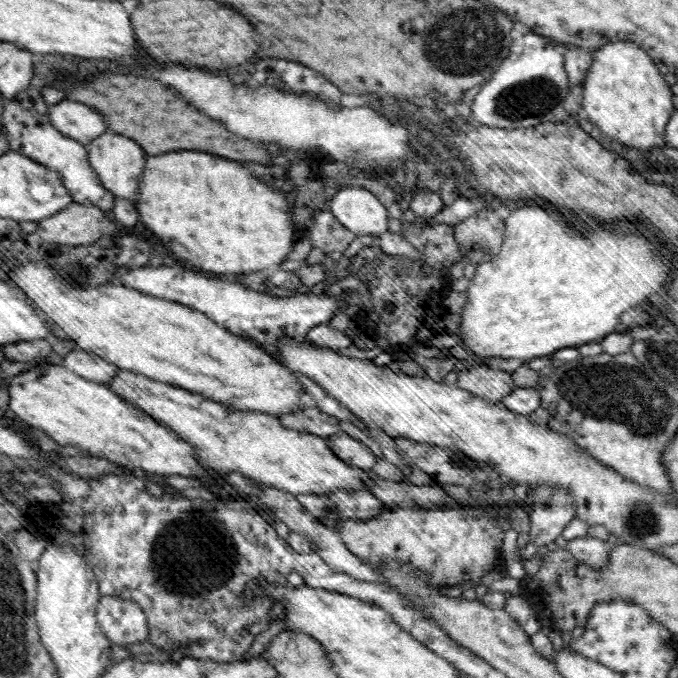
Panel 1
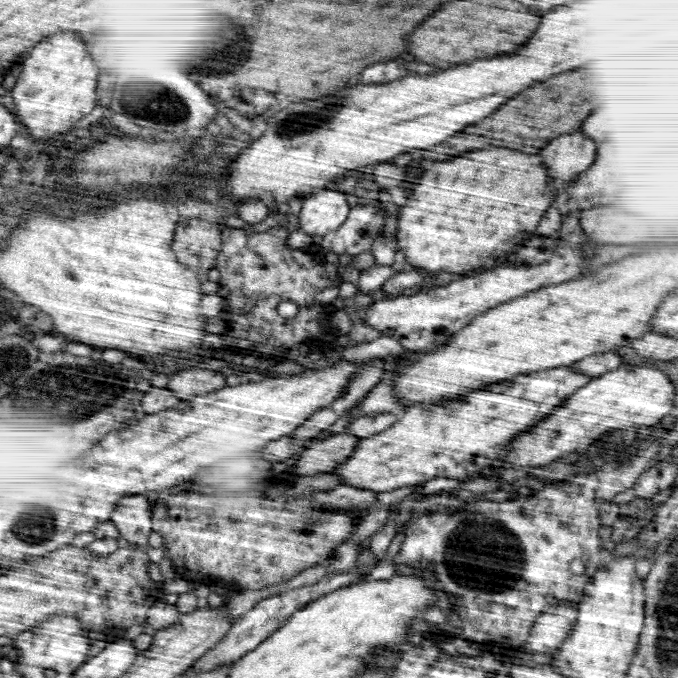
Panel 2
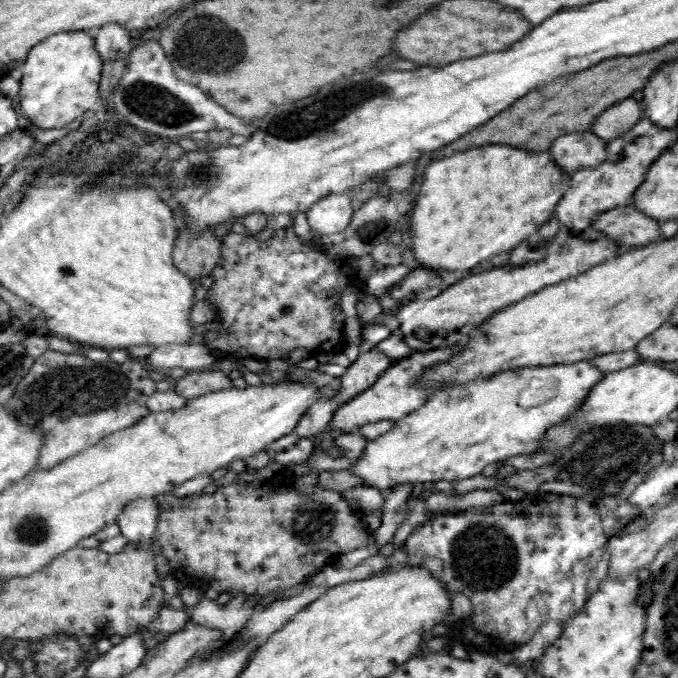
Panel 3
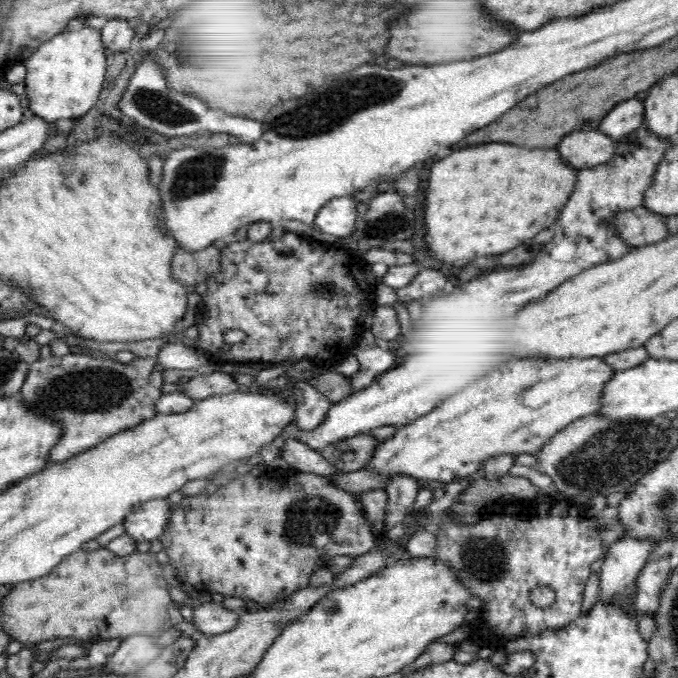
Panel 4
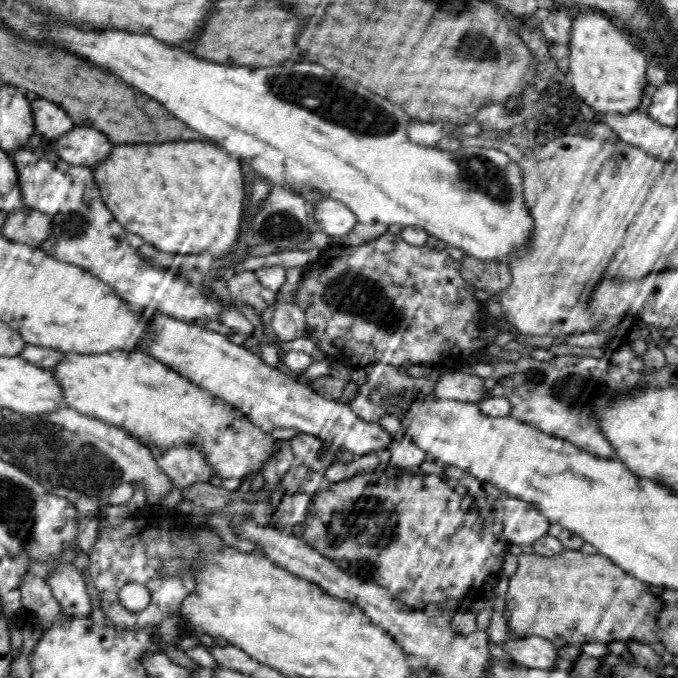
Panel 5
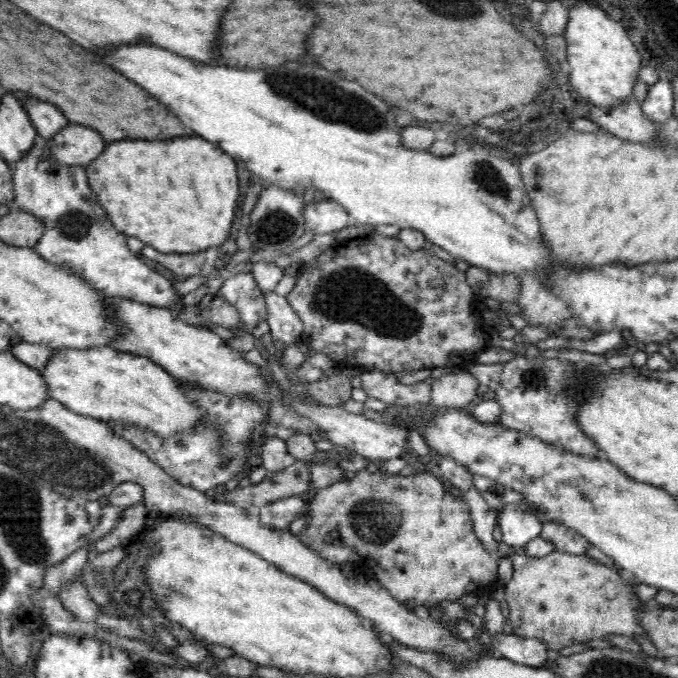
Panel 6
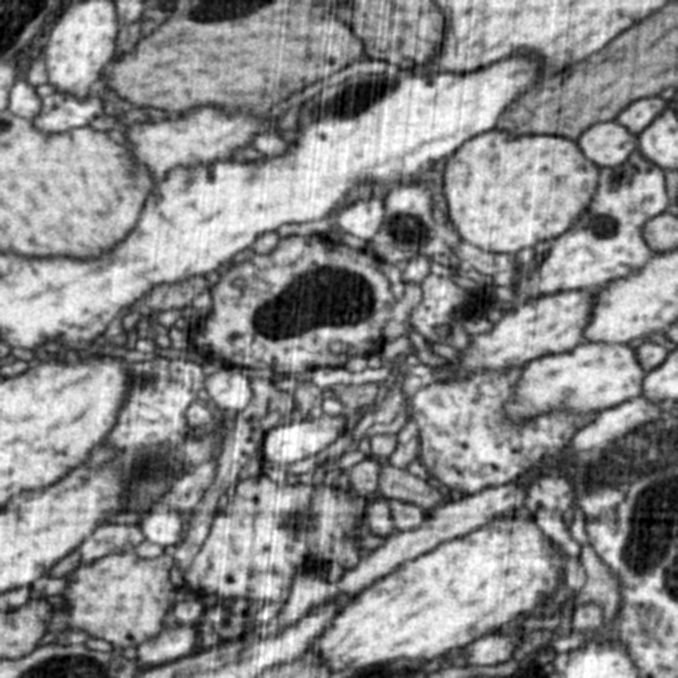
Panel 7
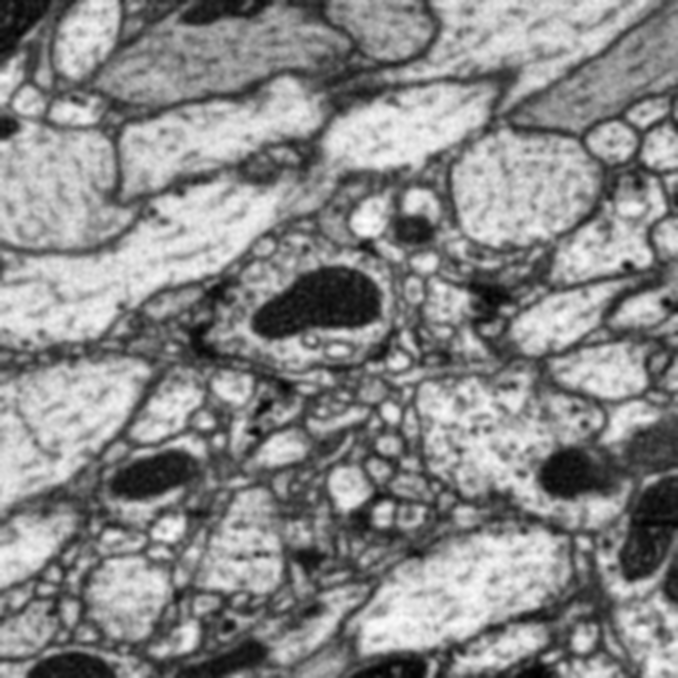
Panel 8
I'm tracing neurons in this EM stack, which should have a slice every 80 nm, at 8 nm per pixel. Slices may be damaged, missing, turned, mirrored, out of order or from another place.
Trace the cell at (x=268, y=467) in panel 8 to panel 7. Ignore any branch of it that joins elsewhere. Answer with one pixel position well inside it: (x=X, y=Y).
(x=284, y=444)

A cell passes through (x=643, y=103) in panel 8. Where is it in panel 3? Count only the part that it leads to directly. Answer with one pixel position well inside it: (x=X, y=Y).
(x=619, y=119)

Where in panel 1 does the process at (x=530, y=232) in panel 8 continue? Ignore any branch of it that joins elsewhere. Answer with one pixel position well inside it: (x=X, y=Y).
(x=210, y=210)

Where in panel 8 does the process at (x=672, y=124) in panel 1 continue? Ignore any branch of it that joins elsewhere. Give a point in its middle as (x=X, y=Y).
(x=28, y=102)

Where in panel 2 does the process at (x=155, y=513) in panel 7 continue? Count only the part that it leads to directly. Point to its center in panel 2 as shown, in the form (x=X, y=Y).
(x=132, y=518)

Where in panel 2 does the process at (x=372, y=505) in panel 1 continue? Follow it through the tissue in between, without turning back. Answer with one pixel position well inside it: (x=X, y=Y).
(x=343, y=496)

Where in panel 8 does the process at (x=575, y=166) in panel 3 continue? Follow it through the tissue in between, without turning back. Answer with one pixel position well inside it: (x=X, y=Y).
(x=614, y=142)

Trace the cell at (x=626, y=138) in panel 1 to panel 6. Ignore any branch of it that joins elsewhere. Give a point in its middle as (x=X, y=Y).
(x=605, y=65)

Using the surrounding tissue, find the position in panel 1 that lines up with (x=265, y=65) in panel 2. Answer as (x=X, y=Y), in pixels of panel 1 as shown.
(x=412, y=65)

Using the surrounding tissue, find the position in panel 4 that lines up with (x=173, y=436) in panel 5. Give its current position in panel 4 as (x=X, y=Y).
(x=504, y=436)

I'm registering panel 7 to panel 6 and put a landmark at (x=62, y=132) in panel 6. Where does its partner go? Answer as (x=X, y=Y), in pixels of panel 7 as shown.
(x=615, y=132)

